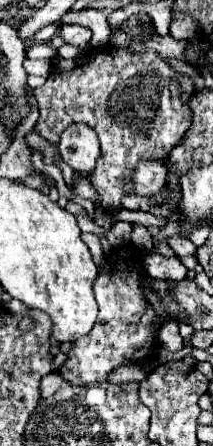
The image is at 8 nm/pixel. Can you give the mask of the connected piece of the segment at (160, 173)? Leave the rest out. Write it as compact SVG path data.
M143 161L133 173L133 193L155 195L167 183L167 165L159 161Z

